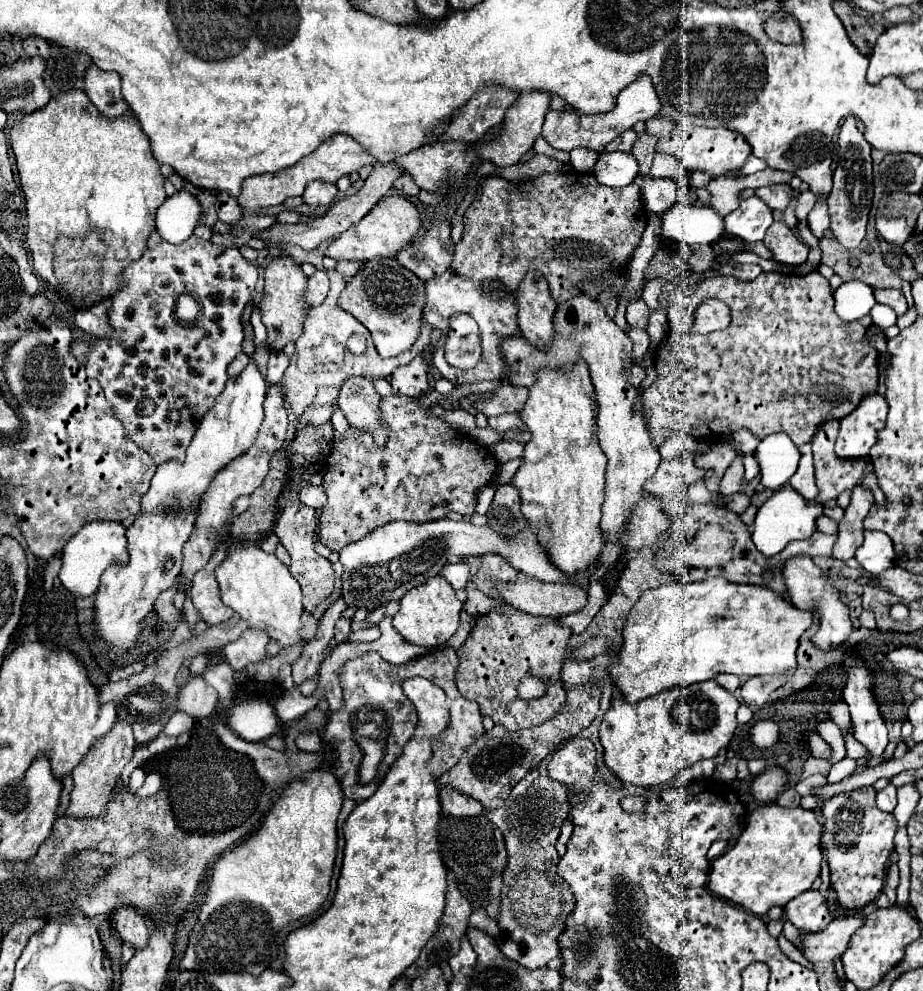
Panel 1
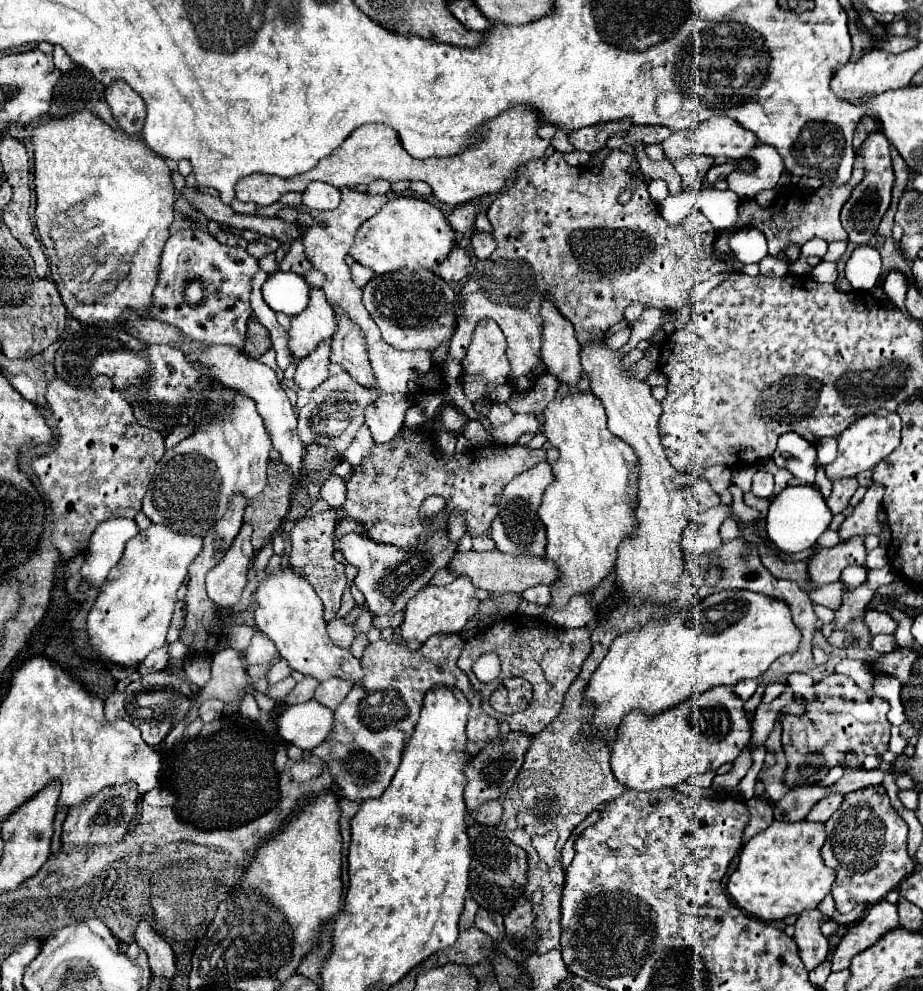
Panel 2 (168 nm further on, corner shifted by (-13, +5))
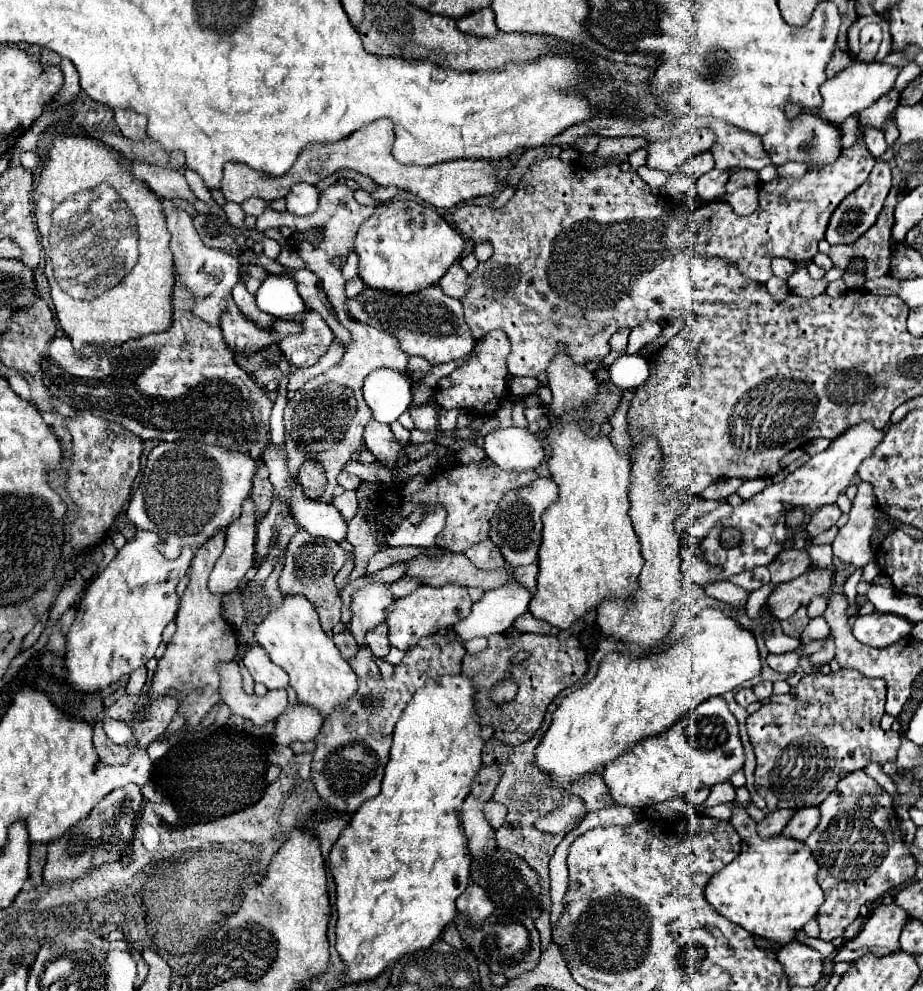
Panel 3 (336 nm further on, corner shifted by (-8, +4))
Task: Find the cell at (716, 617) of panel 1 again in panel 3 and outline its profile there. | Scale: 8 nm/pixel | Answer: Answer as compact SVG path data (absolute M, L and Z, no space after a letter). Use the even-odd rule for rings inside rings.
M704 608L694 624L690 634L676 642L670 650L654 654L648 658L632 658L628 654L608 654L598 668L598 674L580 690L572 692L556 708L552 724L534 752L534 764L546 772L552 784L560 790L566 790L572 782L586 774L602 772L604 766L632 748L636 742L660 736L666 732L680 716L700 706L706 698L722 696L724 692L736 690L740 684L756 678L760 674L760 656L754 636L738 626L730 616L716 608Z

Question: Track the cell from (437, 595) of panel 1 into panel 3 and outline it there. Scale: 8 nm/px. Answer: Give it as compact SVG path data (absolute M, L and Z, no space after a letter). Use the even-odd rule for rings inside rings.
M448 584L448 586L440 586L440 588L420 586L420 590L414 590L412 594L404 596L400 600L394 600L388 606L386 620L384 620L388 626L388 642L390 642L390 646L406 652L408 646L418 642L420 638L436 634L442 628L450 628L460 618L466 618L470 608L472 608L472 600L470 600L466 588L462 588L462 586L456 586L456 584Z

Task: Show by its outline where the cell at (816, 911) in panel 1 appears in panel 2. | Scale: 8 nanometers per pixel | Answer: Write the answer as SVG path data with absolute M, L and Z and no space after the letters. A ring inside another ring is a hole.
M805 909L801 911L795 923L795 941L801 953L805 967L811 971L815 969L829 953L829 943L821 933L821 925L829 921L819 909Z

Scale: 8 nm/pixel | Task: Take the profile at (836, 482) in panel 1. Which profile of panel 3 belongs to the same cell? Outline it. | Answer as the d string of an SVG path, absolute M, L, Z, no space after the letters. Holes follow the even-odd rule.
M832 504L832 506L822 506L822 508L814 514L814 518L808 522L806 530L808 530L810 536L816 536L816 534L828 530L830 526L834 526L840 516L842 516L842 512L840 512L840 508L838 508L836 504Z

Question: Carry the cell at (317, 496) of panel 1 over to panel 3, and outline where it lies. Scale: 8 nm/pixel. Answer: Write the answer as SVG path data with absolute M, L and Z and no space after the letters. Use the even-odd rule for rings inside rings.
M340 472L338 474L338 484L342 486L342 488L346 488L346 490L356 490L358 486L360 486L360 478L358 476L352 476L352 474L348 474L348 472Z

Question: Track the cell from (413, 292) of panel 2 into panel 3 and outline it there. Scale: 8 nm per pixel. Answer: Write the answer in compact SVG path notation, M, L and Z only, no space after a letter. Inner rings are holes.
M430 286L420 294L412 294L412 298L396 298L396 294L384 294L372 288L364 288L360 296L350 300L348 312L358 322L366 322L370 326L390 332L400 342L406 354L422 356L432 366L458 360L470 354L476 344L464 320L462 306L458 304L458 300L448 298L438 286Z

